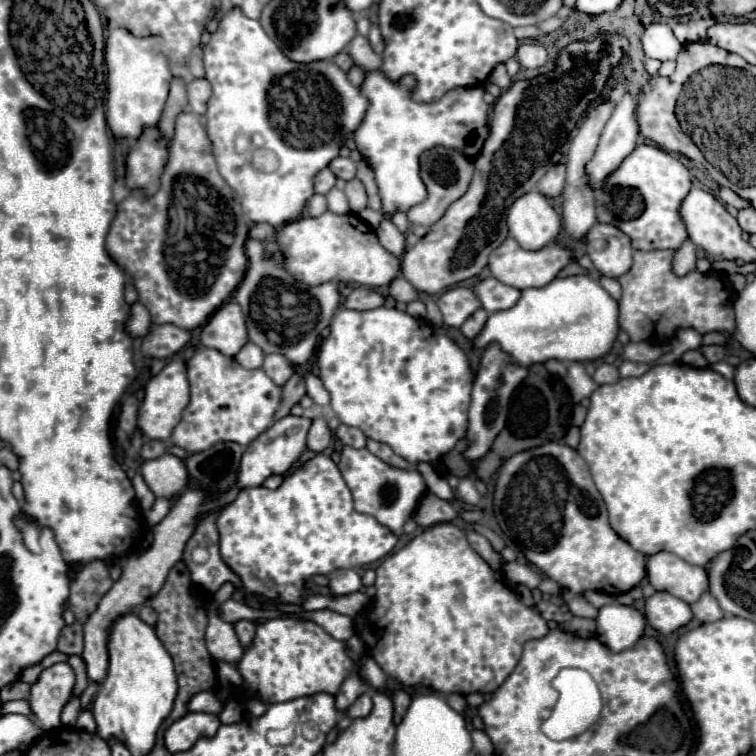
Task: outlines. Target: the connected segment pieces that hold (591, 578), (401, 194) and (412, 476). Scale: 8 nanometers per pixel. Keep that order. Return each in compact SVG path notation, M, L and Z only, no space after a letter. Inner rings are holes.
M545 442L543 446L523 450L507 458L497 470L495 490L493 490L493 514L499 524L499 532L507 546L523 552L527 562L537 566L547 578L555 580L563 592L561 598L569 606L573 616L595 618L597 608L589 604L585 592L605 592L619 596L635 588L645 578L645 556L625 544L609 526L607 508L593 484L587 462L579 452L563 442Z
M381 70L367 72L361 84L361 92L371 104L353 140L371 170L375 170L383 212L389 214L397 210L407 212L411 206L421 204L427 198L427 188L419 176L419 160L423 152L443 146L447 150L459 150L467 160L471 160L471 156L475 158L481 152L483 142L489 136L489 104L483 100L483 86L453 88L433 102L415 102L411 98L415 86L417 82L411 74L393 82Z
M343 446L341 450L341 462L339 462L343 480L347 482L355 510L361 514L373 516L381 526L389 528L395 536L403 534L405 522L413 516L417 500L427 492L427 484L417 470L401 470L395 466L389 466L375 454L371 454L367 448L355 450L351 446Z

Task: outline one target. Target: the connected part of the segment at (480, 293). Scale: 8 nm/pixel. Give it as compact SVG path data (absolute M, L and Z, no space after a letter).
M489 276L489 278L483 278L479 280L473 288L473 294L477 296L477 300L481 302L481 306L487 310L487 312L497 312L497 310L507 310L511 308L521 292L517 288L509 288L507 284L501 284L497 278Z

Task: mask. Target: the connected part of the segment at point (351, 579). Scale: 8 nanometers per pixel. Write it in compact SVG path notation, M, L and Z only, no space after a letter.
M333 570L329 574L331 592L357 592L361 586L361 576L355 570Z

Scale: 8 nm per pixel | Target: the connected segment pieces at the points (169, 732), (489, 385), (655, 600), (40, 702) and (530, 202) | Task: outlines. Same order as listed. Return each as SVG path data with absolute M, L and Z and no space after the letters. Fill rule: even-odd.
M189 712L183 718L175 720L163 734L165 748L175 754L175 752L185 752L191 750L193 744L197 742L199 736L213 736L219 728L219 718L217 714L203 714L203 712Z
M493 344L487 350L483 350L481 366L479 366L479 372L477 372L477 378L475 378L475 384L473 384L473 394L471 394L469 430L467 430L467 438L469 438L471 444L465 450L465 458L477 460L477 458L485 456L485 452L493 444L497 432L501 432L501 428L505 426L509 398L525 376L527 376L527 368L519 368L519 366L511 364L509 356L505 356L505 352L501 352L499 346Z
M655 592L649 598L649 624L661 634L673 634L693 620L691 606L667 592Z
M59 662L45 668L31 684L31 694L27 702L33 716L37 718L37 724L41 724L45 732L55 730L59 726L59 716L71 698L73 684L75 674L67 662Z
M527 192L507 210L507 226L521 248L537 250L557 238L561 220L541 192Z

